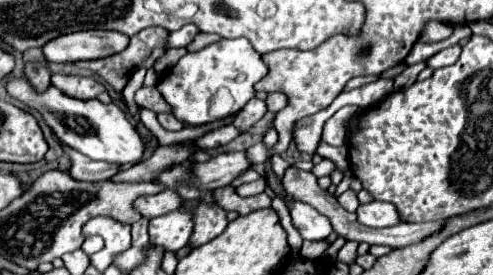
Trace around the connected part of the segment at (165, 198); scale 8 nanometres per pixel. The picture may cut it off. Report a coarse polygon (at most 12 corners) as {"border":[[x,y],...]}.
{"border":[[171,191],[135,199],[143,217],[175,211],[183,199]]}

